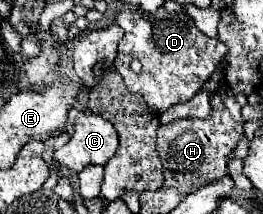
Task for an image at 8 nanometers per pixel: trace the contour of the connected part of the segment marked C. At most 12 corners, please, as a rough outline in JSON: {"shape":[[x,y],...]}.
{"shape":[[79,113],[55,161],[73,171],[105,165],[117,151],[113,125]]}

